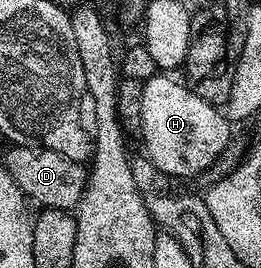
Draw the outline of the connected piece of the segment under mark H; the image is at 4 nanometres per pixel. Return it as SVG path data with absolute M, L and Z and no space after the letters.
M157 73L143 84L141 136L147 146L146 158L164 176L176 175L179 179L202 176L228 150L232 124L216 104L197 97L187 88L186 82L170 79L167 75L170 74Z

